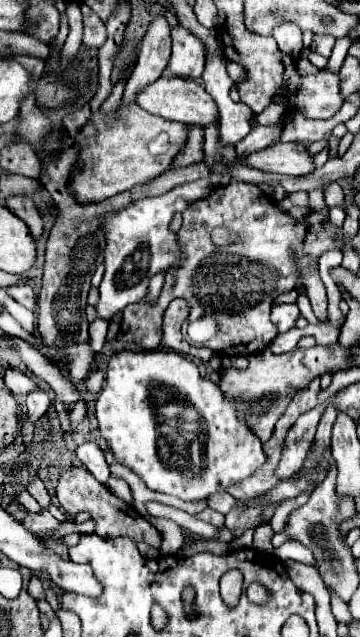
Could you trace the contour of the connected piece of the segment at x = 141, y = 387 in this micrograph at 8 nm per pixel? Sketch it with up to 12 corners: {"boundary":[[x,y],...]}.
{"boundary":[[116,350],[96,418],[150,490],[200,500],[262,442],[194,362]]}

